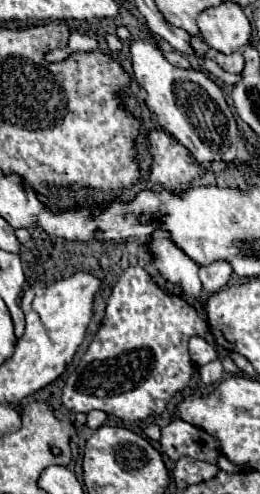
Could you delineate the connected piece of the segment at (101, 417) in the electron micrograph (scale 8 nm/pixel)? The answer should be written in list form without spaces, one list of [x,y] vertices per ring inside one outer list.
[[[89,411],[89,413],[87,413],[87,423],[85,423],[85,427],[97,429],[97,427],[101,427],[107,419],[109,419],[109,417],[107,417],[105,411]]]

